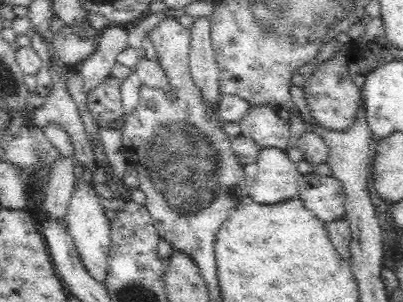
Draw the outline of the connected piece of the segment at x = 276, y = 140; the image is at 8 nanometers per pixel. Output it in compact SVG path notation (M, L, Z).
M272 106L250 107L240 123L243 133L251 136L261 149L291 147L289 124Z

